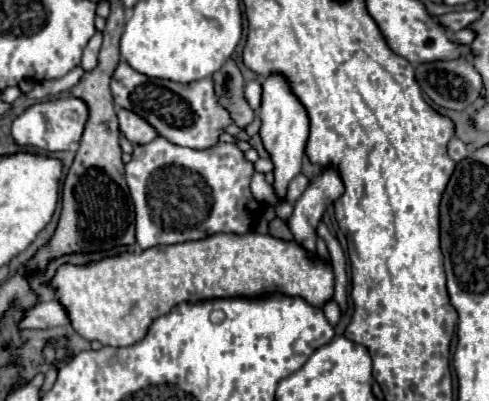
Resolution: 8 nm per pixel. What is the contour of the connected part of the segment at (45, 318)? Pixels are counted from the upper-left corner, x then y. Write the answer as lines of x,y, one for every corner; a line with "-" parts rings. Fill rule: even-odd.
60,300
40,302
36,308
30,308
20,322
22,328
56,328
70,324
68,312

